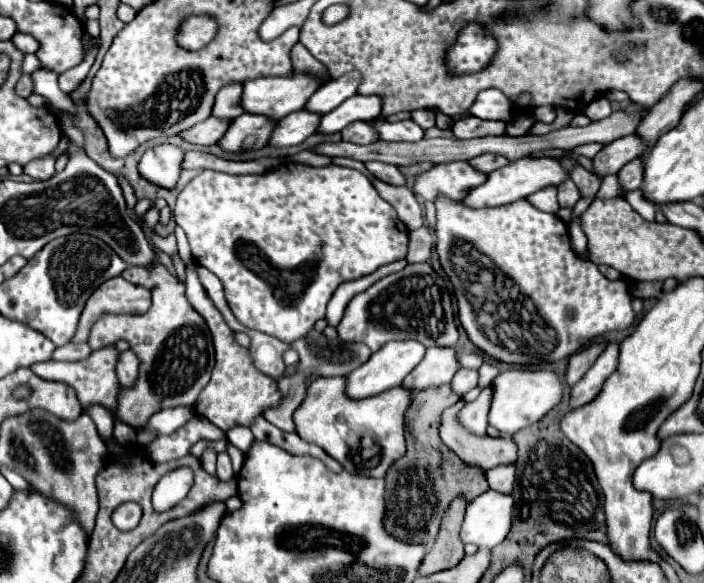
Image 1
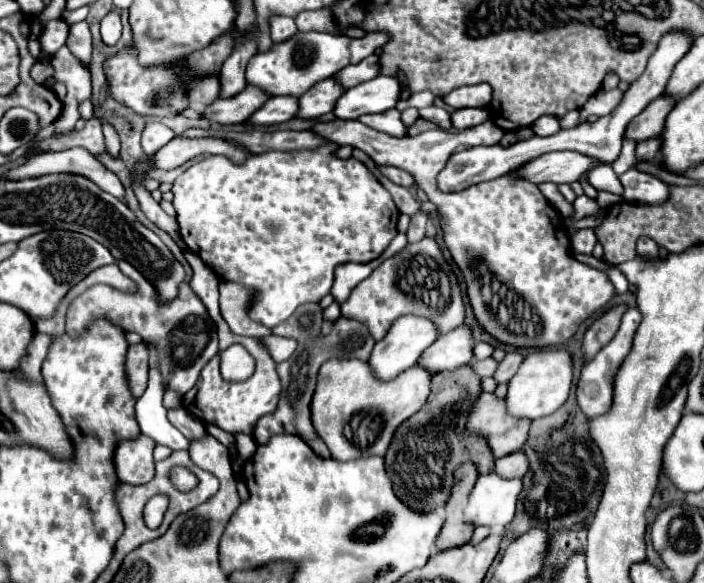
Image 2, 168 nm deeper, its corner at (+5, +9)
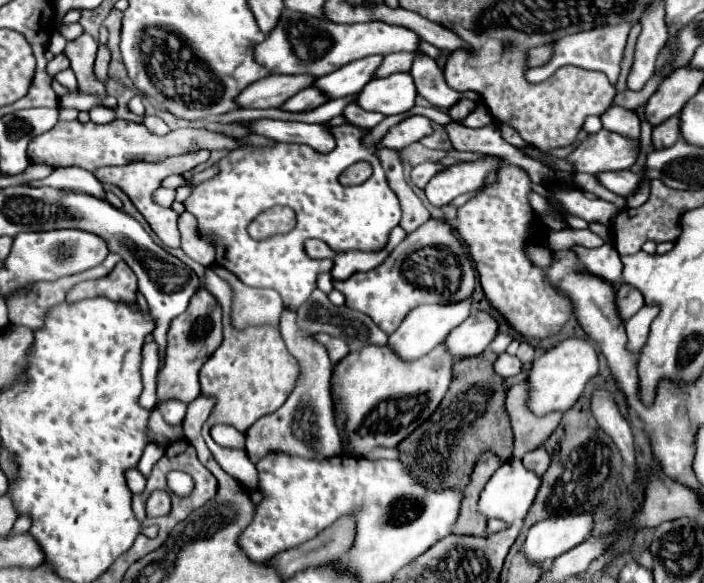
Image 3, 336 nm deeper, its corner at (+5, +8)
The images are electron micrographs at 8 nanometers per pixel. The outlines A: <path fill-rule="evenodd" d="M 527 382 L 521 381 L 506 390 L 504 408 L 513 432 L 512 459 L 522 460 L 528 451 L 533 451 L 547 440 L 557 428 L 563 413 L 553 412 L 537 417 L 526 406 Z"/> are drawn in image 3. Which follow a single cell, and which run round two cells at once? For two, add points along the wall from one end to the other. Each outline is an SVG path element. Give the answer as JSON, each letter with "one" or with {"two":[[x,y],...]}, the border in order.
{"A":"one"}

